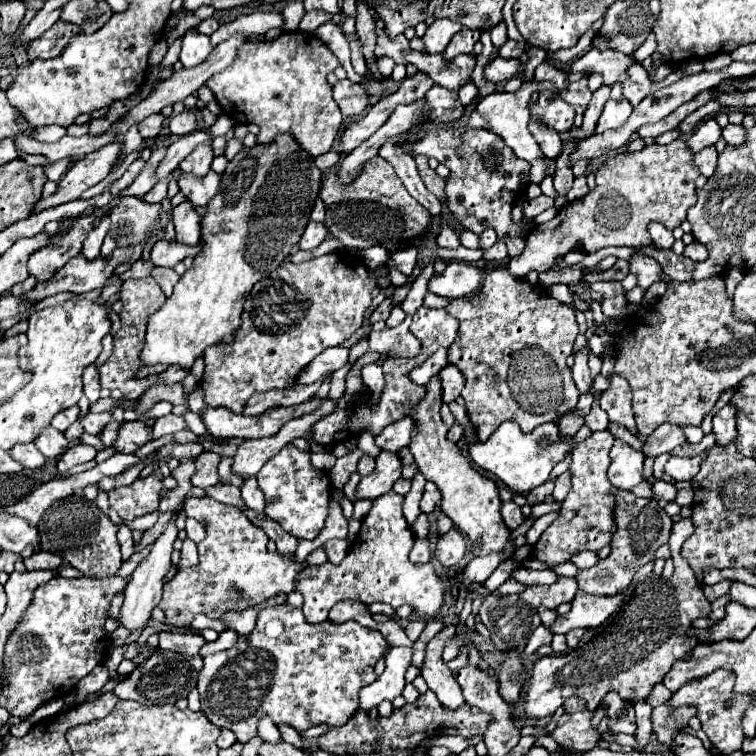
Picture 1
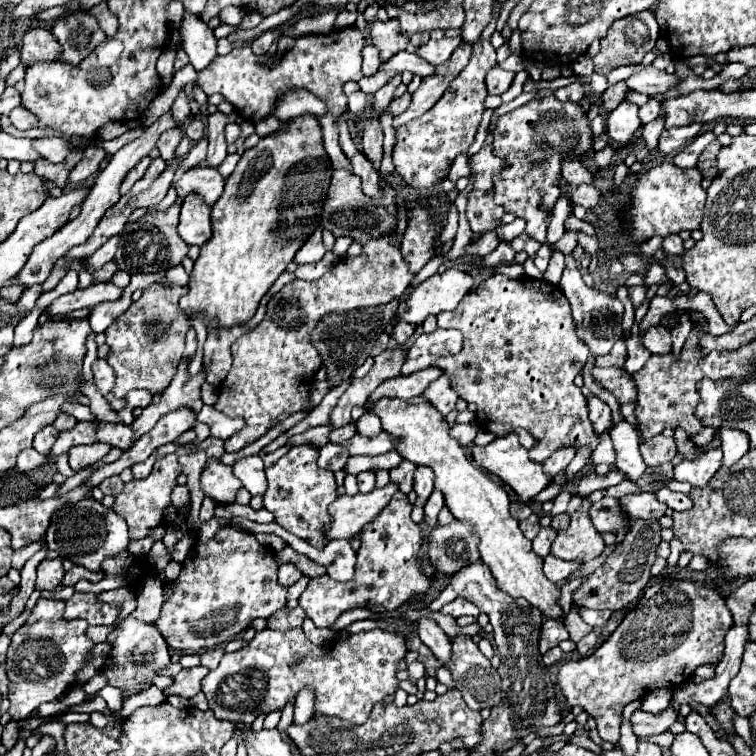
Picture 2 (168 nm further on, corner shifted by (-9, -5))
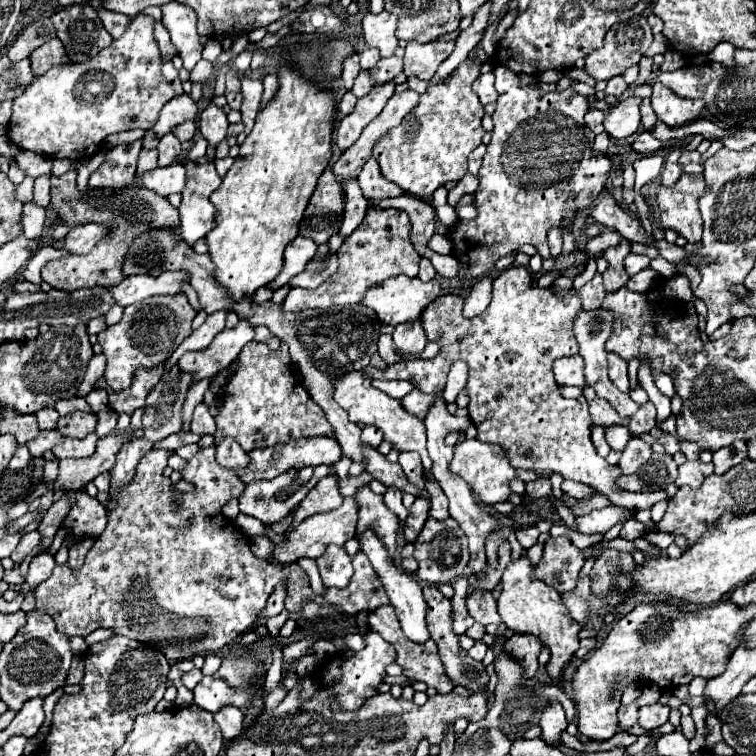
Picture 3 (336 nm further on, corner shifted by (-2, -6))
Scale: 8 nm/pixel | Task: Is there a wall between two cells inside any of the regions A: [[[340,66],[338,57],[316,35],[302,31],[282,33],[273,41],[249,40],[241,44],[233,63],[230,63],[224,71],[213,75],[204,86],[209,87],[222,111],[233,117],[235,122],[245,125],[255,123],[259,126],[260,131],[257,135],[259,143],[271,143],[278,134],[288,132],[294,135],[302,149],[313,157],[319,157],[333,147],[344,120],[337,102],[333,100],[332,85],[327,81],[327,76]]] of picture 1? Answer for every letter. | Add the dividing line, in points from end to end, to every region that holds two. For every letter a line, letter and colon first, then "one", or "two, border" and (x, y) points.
A: one

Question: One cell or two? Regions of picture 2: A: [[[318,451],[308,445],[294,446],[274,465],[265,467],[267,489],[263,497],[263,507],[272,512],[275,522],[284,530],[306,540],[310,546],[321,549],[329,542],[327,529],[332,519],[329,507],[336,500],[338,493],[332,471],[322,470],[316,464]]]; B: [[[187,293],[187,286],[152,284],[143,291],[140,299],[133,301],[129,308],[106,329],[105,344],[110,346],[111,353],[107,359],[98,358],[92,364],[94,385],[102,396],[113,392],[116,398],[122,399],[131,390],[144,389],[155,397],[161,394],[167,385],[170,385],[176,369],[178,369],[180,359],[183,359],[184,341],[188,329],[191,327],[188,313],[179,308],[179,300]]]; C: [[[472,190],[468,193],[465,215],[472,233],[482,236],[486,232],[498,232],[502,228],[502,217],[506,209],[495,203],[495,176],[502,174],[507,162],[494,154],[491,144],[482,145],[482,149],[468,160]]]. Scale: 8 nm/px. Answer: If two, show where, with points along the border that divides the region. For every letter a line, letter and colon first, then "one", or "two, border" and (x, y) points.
A: one
B: two, border (107, 359), (107, 363), (115, 373), (112, 391)
C: one

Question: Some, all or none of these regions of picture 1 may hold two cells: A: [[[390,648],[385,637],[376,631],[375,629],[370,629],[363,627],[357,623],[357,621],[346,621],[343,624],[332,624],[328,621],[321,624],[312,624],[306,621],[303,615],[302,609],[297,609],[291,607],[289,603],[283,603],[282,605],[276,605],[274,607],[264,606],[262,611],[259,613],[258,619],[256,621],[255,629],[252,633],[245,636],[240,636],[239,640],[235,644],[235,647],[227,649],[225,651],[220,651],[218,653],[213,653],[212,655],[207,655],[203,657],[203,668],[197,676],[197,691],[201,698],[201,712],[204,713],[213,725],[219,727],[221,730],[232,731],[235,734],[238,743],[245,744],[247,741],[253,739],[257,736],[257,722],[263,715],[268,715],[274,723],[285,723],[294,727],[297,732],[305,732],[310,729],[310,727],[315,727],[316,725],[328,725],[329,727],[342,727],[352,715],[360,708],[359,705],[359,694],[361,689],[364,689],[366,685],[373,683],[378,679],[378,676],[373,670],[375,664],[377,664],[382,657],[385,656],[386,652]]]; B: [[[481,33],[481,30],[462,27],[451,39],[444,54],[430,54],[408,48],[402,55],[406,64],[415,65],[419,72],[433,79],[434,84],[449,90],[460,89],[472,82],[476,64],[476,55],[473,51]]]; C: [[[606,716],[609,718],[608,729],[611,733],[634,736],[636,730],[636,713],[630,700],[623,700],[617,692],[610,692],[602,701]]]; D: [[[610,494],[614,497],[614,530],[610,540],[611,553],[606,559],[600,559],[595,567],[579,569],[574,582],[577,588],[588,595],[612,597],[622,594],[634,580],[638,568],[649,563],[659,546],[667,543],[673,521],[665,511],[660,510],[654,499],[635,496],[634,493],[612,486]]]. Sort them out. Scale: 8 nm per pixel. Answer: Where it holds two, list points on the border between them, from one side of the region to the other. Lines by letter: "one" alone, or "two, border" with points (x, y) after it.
A: one
B: two, border (445, 54), (447, 58), (452, 58), (459, 53), (472, 54)
C: one
D: one

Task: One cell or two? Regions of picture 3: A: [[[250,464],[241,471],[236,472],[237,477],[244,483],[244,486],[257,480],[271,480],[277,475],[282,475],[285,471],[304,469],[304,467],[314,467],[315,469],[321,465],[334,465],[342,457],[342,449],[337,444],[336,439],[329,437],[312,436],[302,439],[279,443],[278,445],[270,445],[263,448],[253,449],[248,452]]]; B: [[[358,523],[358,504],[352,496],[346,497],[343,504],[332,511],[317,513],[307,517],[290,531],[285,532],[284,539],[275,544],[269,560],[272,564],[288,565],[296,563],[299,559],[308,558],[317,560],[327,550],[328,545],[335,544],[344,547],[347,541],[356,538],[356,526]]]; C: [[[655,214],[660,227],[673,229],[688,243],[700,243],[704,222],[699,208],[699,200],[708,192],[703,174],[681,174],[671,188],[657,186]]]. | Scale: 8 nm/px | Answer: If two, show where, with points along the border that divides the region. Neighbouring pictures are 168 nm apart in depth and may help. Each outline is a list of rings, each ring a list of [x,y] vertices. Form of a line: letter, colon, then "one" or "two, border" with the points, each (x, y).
A: one
B: one
C: one

